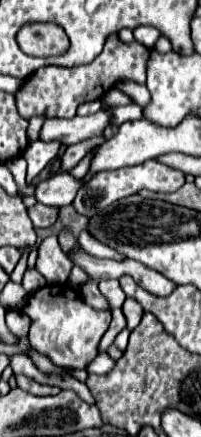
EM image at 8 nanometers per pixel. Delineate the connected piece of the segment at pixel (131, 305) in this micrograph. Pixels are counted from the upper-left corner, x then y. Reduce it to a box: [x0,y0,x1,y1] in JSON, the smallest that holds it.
[122,299,142,331]

